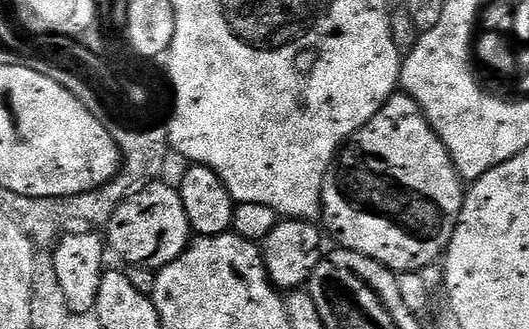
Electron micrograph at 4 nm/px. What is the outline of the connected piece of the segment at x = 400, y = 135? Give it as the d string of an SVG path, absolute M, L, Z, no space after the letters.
M395 93L391 95L389 101L385 103L385 105L382 106L381 109L378 110L376 113L376 117L372 117L372 121L368 121L365 123L360 130L358 130L355 135L351 135L348 142L343 146L340 154L335 158L330 172L326 175L326 180L324 181L324 185L322 186L322 213L320 216L321 222L326 222L325 230L328 232L330 230L330 235L332 238L335 239L337 246L339 248L348 250L348 251L355 251L356 253L360 253L364 257L368 257L372 261L376 261L380 265L384 265L387 267L388 270L393 271L395 273L401 273L404 271L422 271L423 269L426 269L426 266L429 265L429 263L434 263L443 258L446 254L447 247L450 246L450 238L454 236L454 230L456 229L456 225L460 222L462 218L462 201L464 198L464 180L461 175L458 174L458 170L456 169L456 165L452 161L452 157L450 156L450 150L446 148L444 145L444 141L440 141L440 137L434 132L432 129L432 125L429 121L425 119L422 115L422 110L420 109L420 105L416 105L416 101L414 100L411 95L407 95L405 93Z

